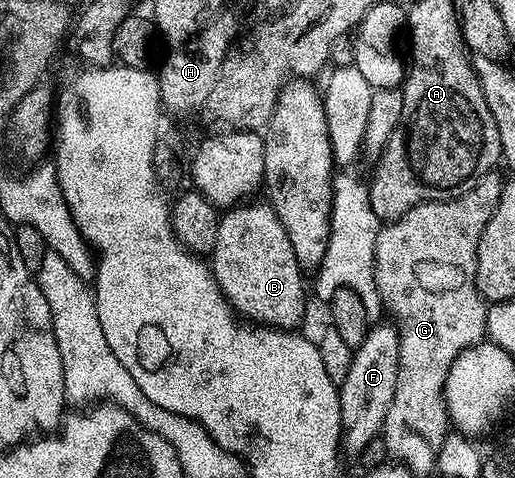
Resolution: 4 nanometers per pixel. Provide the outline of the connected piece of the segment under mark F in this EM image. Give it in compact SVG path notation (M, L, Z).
M372 325L365 340L355 350L353 364L349 364L349 376L338 383L341 400L341 424L343 425L342 449L358 456L369 440L380 437L389 404L393 404L393 392L397 392L399 371L399 331L394 325Z

